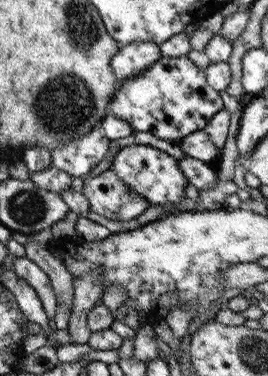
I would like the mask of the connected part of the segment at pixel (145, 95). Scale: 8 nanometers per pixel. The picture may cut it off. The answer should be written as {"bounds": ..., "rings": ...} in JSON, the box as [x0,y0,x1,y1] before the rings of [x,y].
{"bounds":[106,55,222,142],"rings":[[[184,55],[179,57],[161,56],[154,61],[154,64],[141,70],[137,75],[122,79],[111,94],[106,112],[127,122],[134,132],[148,132],[160,140],[178,142],[191,132],[203,130],[204,125],[221,108],[222,100],[218,96],[218,92],[206,84],[203,70],[196,67]]]}

